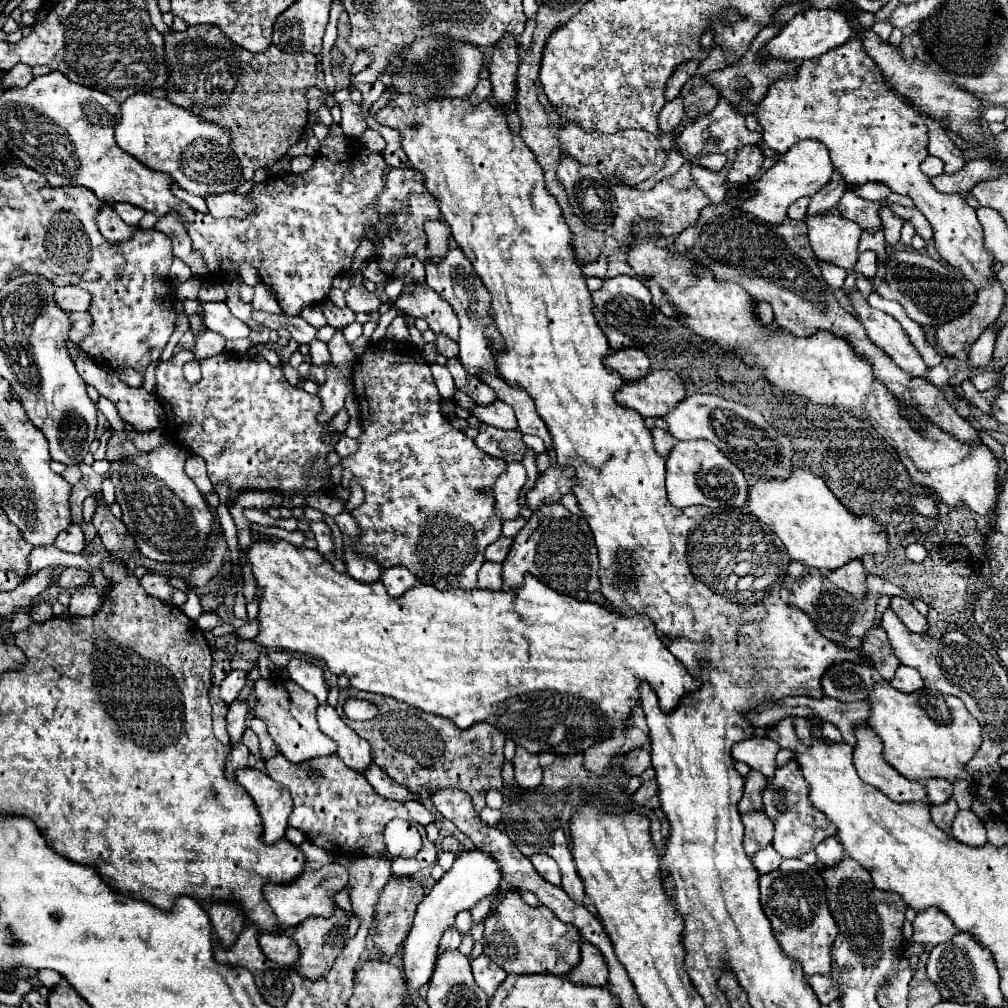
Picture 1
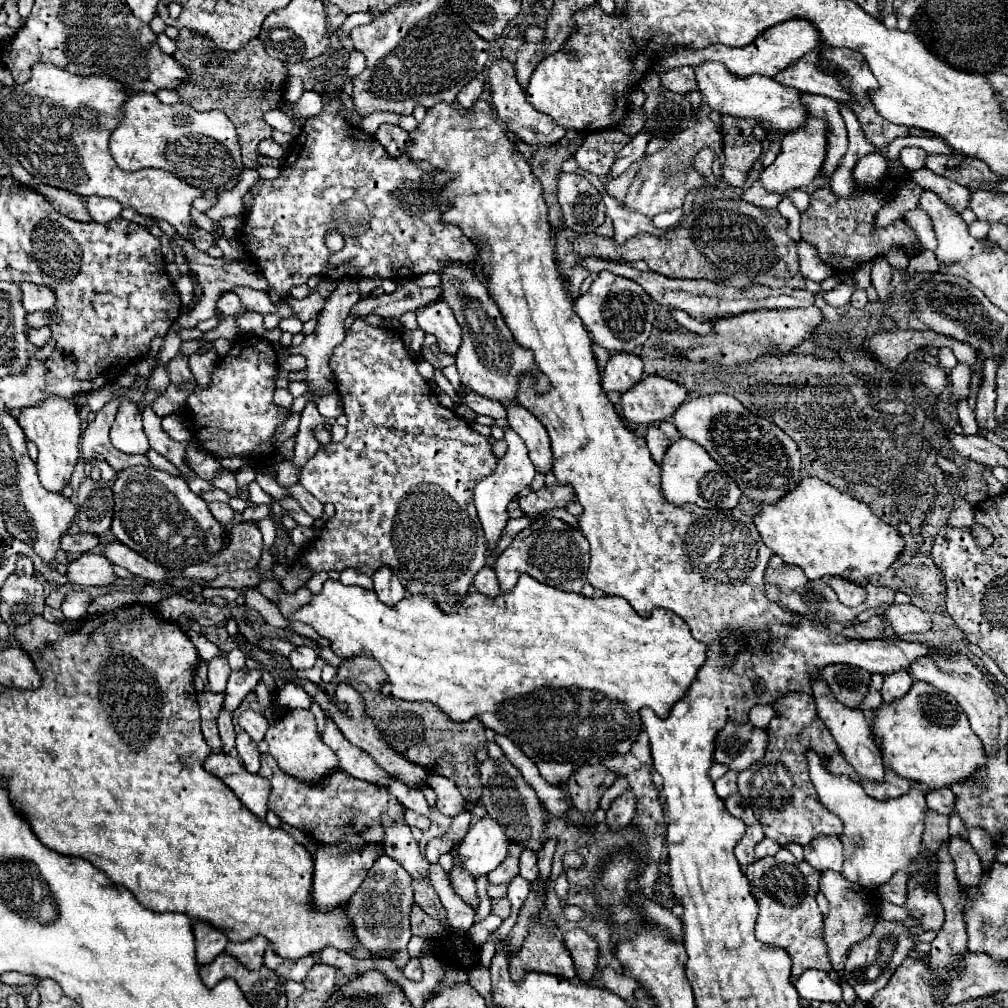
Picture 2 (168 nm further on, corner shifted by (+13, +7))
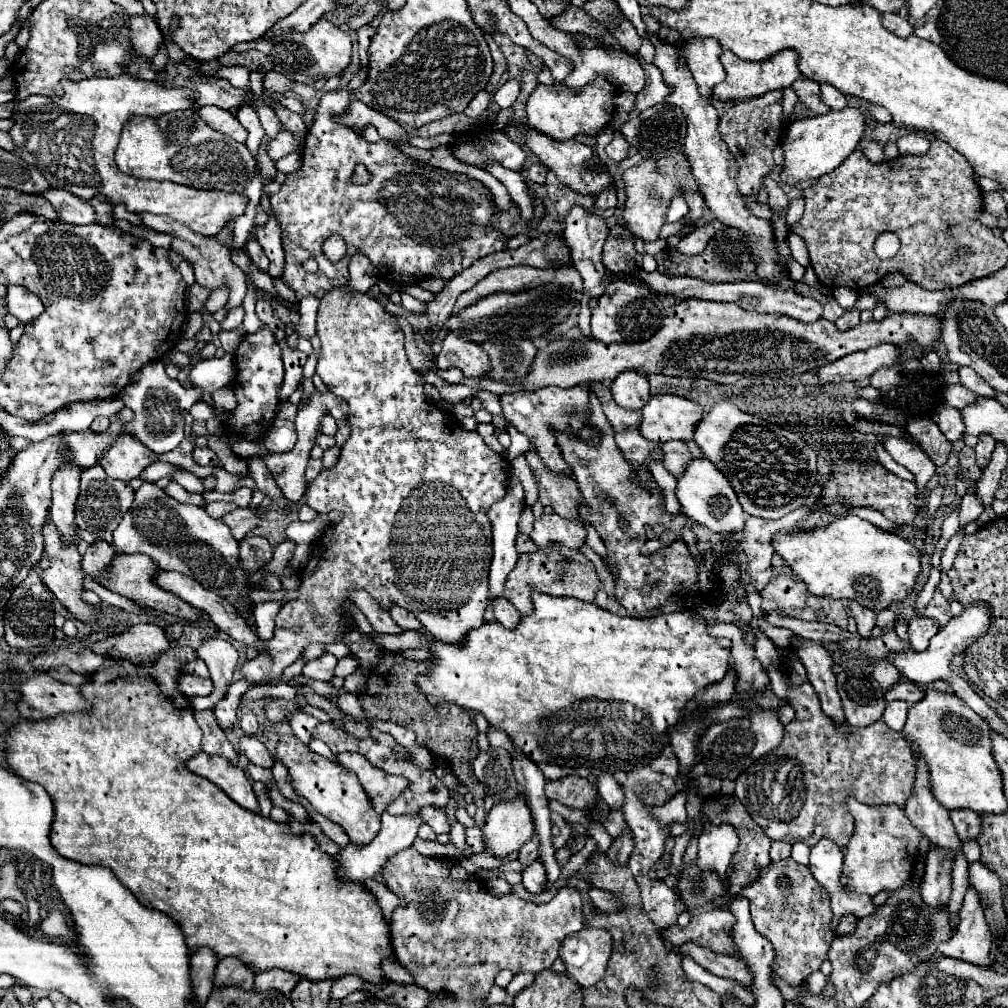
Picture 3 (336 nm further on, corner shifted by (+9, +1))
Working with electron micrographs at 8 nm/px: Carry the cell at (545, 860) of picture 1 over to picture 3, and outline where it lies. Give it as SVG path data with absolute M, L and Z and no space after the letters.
M532 862L524 872L522 872L522 884L530 894L540 894L546 890L546 870L542 862Z

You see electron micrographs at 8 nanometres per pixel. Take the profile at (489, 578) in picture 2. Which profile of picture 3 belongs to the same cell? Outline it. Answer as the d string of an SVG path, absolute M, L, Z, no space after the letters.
M500 598L500 600L494 600L490 602L492 610L494 610L494 618L506 626L506 628L516 628L520 624L520 612L506 600L506 598Z

